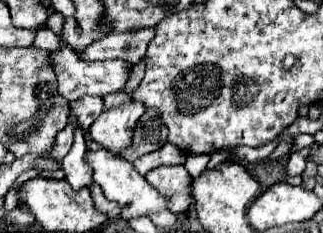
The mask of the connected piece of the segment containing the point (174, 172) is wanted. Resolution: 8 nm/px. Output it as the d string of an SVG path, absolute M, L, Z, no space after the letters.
M184 165L176 167L156 167L146 175L146 181L158 189L158 193L168 199L168 209L172 213L184 213L192 205L190 181L192 177Z

